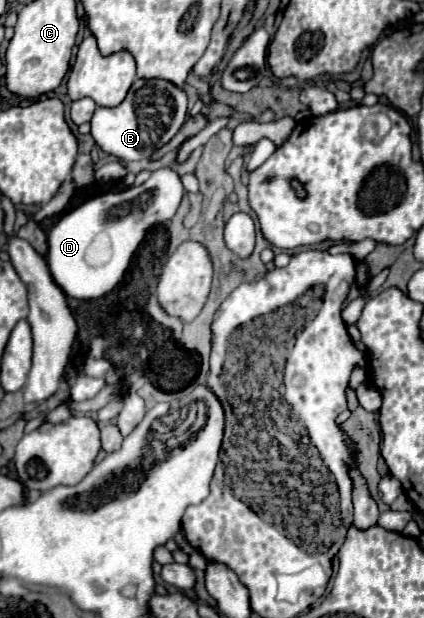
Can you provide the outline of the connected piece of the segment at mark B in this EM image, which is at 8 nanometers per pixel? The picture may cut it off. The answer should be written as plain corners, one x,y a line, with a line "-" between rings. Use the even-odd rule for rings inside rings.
135,79
125,101
113,109
97,107
91,119
91,135
95,143
121,161
137,161
155,155
181,129
187,115
187,97
183,89
163,79

